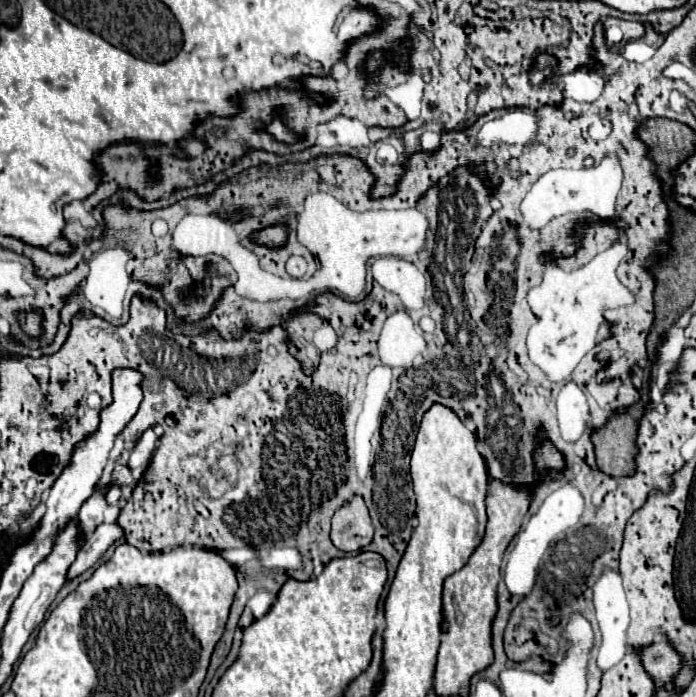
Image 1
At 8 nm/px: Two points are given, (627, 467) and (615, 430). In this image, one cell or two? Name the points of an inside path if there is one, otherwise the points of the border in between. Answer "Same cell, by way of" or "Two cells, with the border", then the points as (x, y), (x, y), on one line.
Same cell, by way of (625, 448)

